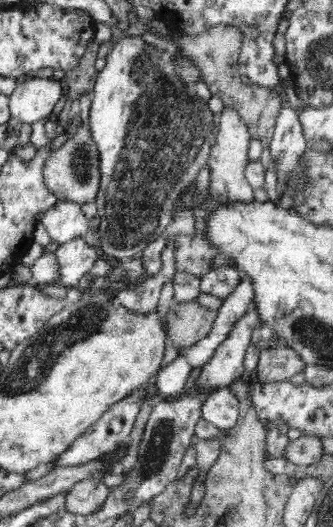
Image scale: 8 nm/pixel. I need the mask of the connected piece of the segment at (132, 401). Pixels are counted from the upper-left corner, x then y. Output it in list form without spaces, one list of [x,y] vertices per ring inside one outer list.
[[[145,389],[138,393],[130,394],[124,401],[112,406],[103,415],[103,418],[100,418],[99,422],[96,422],[92,427],[88,428],[87,432],[79,436],[64,452],[60,453],[53,461],[50,461],[50,464],[52,464],[50,470],[66,467],[74,468],[74,466],[88,464],[88,462],[97,460],[102,455],[114,450],[118,445],[127,443],[130,440],[130,431],[140,411],[140,402],[142,402],[141,394],[144,391]]]

